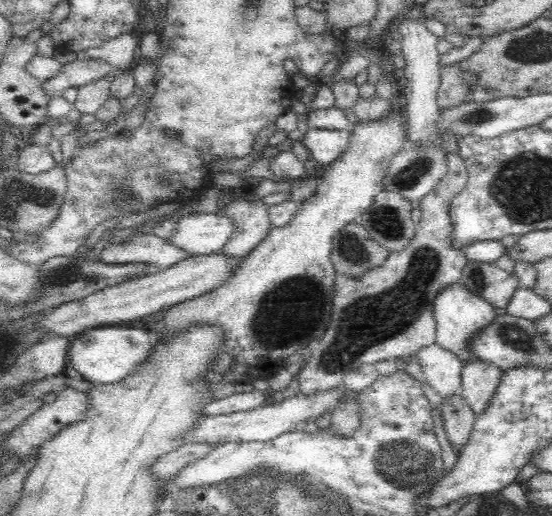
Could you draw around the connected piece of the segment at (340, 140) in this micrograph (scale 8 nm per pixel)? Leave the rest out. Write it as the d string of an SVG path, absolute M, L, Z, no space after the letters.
M309 127L301 142L309 148L310 158L322 168L347 150L350 134L346 130Z

